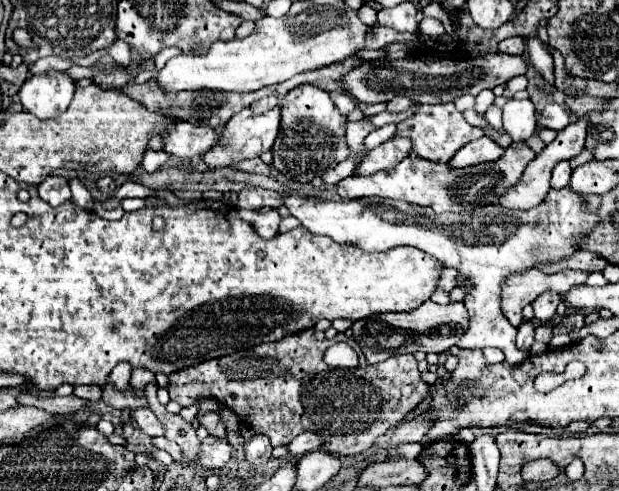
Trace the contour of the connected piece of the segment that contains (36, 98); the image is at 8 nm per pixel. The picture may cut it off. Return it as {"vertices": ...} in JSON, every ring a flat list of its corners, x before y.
{"vertices":[[49,70,29,76,19,88,19,100,25,112,35,114,39,120,49,120,67,110,73,92,75,80,67,72]]}

